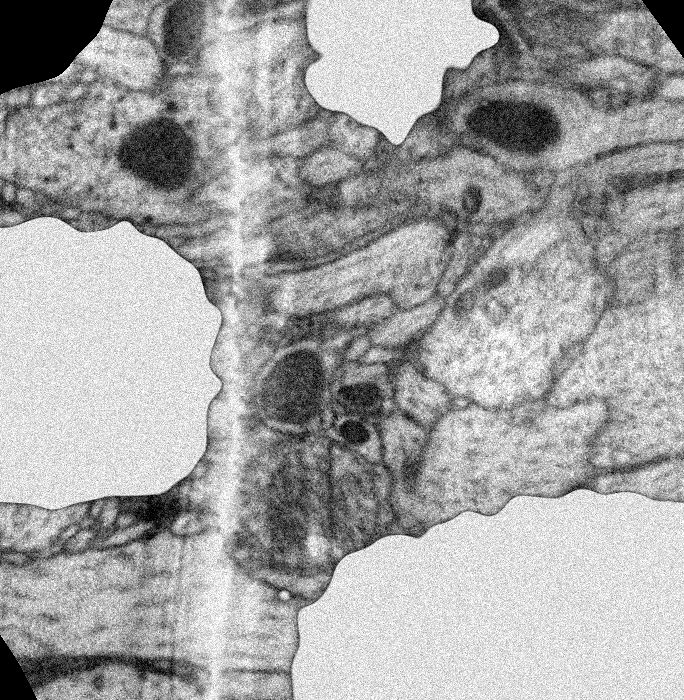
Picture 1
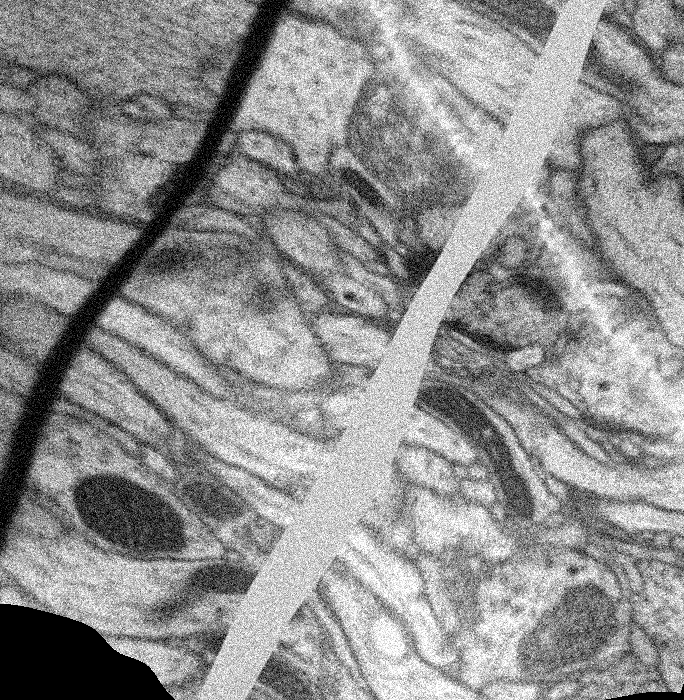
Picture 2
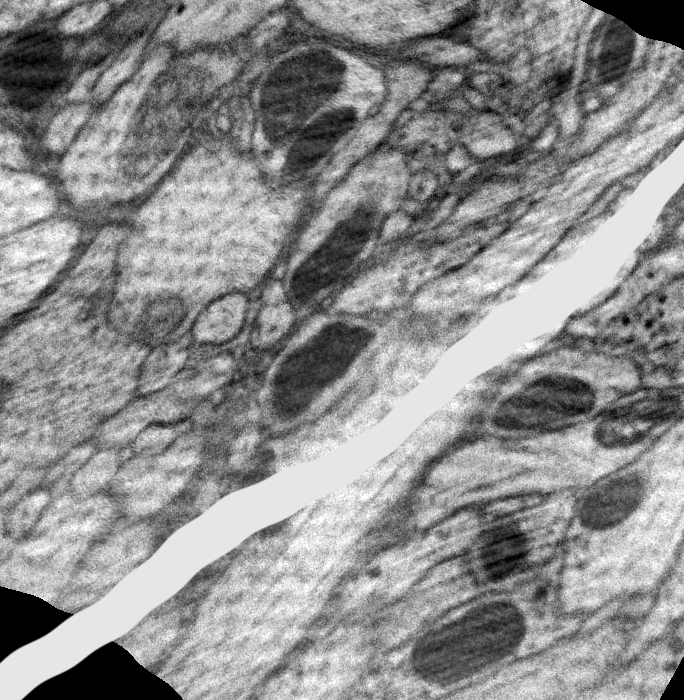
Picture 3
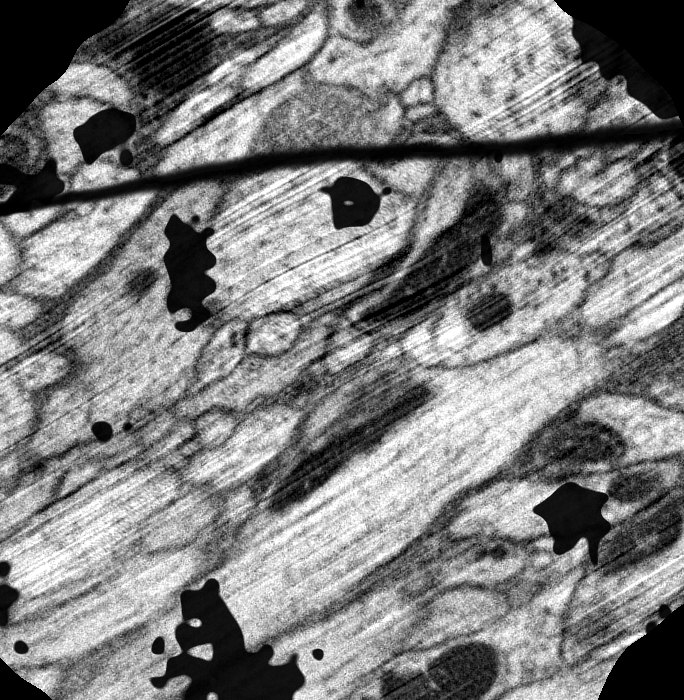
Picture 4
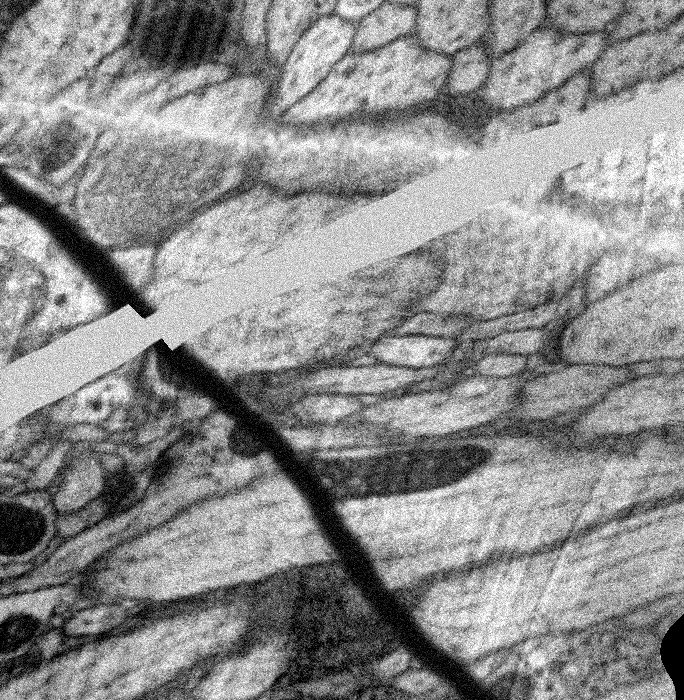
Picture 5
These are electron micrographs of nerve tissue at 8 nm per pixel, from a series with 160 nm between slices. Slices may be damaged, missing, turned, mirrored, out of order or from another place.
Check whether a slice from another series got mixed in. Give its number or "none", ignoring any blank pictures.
none

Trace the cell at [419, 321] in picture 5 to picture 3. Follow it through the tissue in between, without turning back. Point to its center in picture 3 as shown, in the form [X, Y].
[164, 363]

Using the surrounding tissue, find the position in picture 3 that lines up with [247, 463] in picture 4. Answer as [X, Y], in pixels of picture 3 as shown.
[208, 452]

